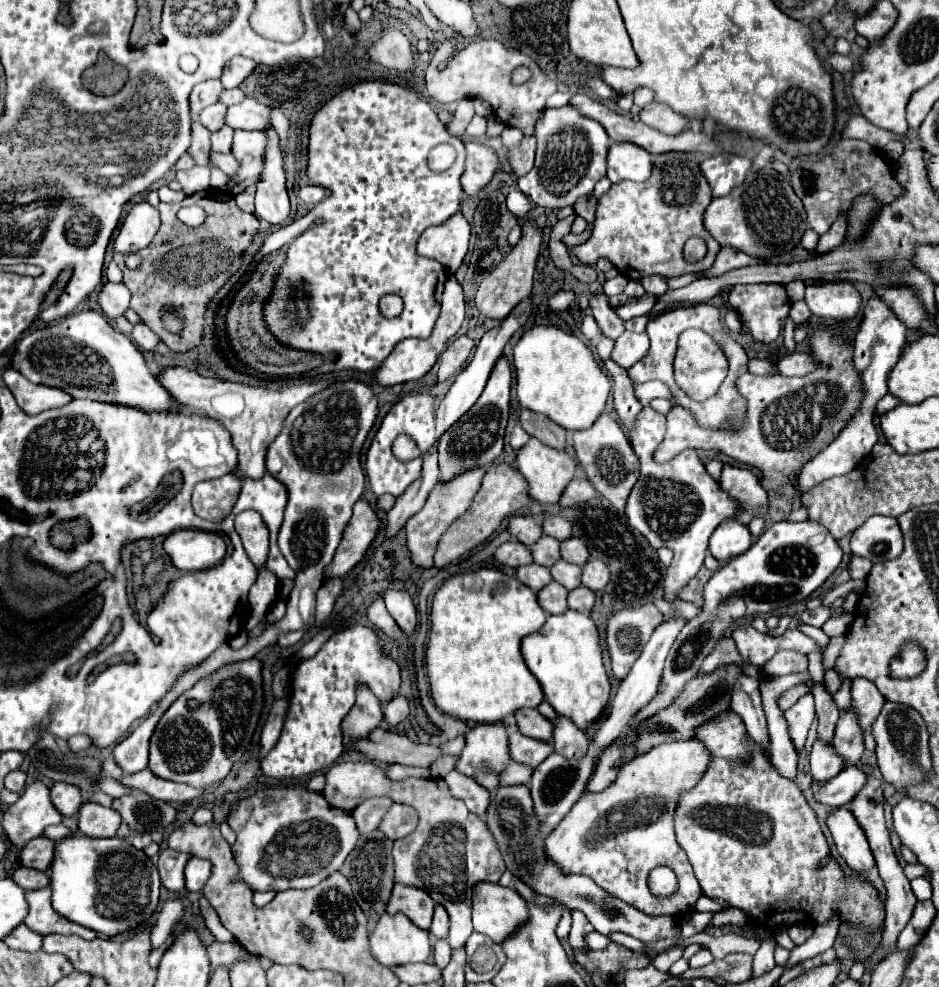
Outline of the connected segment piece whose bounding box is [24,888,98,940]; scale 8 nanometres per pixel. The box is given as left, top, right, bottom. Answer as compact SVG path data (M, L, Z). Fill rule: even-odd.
M42 888L42 890L32 890L26 892L26 900L30 906L28 916L24 918L24 924L46 936L46 934L78 934L84 940L94 940L98 934L90 928L84 928L80 924L74 924L70 920L66 920L64 916L60 916L54 908L52 908L52 890L50 888Z

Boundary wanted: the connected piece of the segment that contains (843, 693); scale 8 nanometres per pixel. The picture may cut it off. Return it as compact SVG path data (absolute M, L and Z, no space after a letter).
M842 678L842 688L832 698L840 712L848 712L848 706L850 706L850 680L848 678Z

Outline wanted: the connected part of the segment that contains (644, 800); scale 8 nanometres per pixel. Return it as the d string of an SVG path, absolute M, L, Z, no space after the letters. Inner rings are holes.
M698 738L678 744L660 744L644 756L630 760L626 766L620 768L616 780L604 792L584 794L564 816L558 828L546 838L544 850L548 860L552 860L560 868L560 872L590 876L596 884L600 884L600 888L612 892L612 896L620 896L620 900L632 904L634 908L640 908L642 912L678 916L684 910L692 910L696 900L702 896L702 888L692 872L686 852L676 842L674 812L680 796L700 782L700 776L704 776L704 772L708 770L708 762L712 762L712 754L708 754L708 748L704 748ZM656 866L668 866L678 876L678 890L672 896L660 896L662 900L656 900L652 892L648 892L648 872L652 872L652 868Z

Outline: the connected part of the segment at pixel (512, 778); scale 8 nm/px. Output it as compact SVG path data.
M512 762L506 772L502 774L502 784L504 786L512 786L512 784L528 784L528 780L532 778L532 772L534 768L528 768L526 764L518 764L518 762Z

